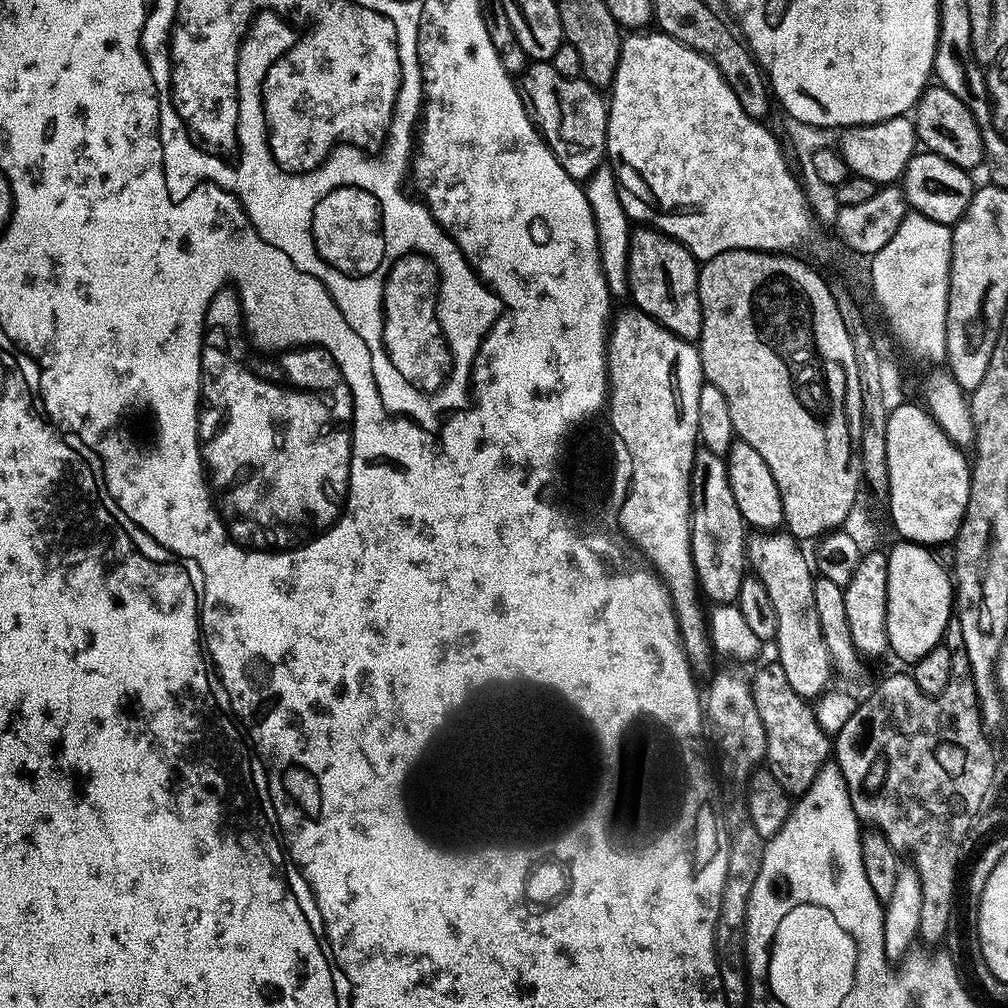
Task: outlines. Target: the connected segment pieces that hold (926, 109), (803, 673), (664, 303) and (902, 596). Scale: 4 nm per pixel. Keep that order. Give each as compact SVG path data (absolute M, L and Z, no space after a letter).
M929 86L925 88L914 109L914 123L916 125L917 141L927 151L944 156L954 162L959 168L975 170L986 160L985 129L974 118L968 104L958 98L958 94L943 86Z
M768 530L752 535L746 540L746 560L766 586L766 594L770 594L770 602L774 602L774 610L778 614L778 634L775 639L778 663L782 670L786 670L786 679L797 694L805 698L819 698L831 685L828 683L834 680L834 669L830 650L822 638L818 606L814 606L814 572L809 557L808 560L804 557L800 549L803 548L801 541L788 535L787 531Z
M651 226L637 227L632 233L628 255L628 290L635 307L652 316L666 330L683 340L699 341L702 330L702 306L696 291L700 270L696 257L677 240L657 232Z
M896 542L888 557L888 605L886 606L886 630L888 631L888 646L891 655L900 660L915 662L922 658L936 645L945 639L948 622L954 616L954 580L948 572L931 556L929 549L922 544L911 542Z

